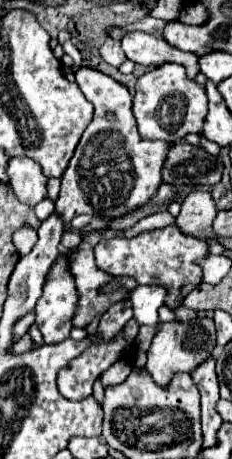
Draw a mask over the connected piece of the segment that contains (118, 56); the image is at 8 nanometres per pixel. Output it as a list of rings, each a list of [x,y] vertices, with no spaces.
[[[108,38],[108,40],[102,44],[100,56],[102,56],[108,64],[112,64],[112,66],[120,66],[120,64],[126,60],[126,56],[124,56],[118,40],[114,40],[114,38]]]

